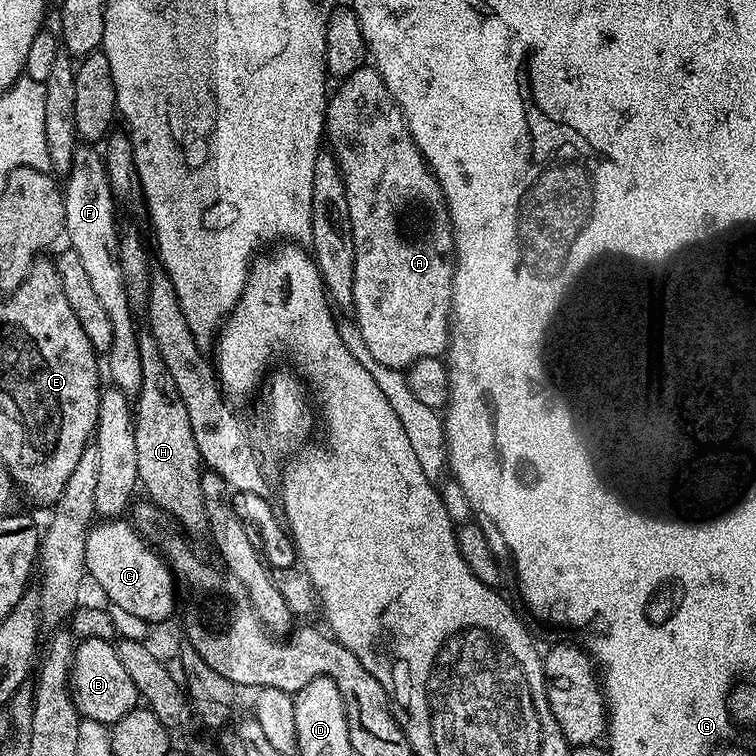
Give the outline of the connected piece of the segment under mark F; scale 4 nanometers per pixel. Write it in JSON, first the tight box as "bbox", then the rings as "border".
{"bbox":[62,146,142,397],"border":[[[77,146],[74,150],[74,158],[70,170],[66,173],[62,180],[62,191],[64,194],[64,232],[66,233],[67,247],[74,250],[74,254],[78,254],[79,260],[82,262],[83,269],[86,270],[86,279],[90,282],[90,286],[94,290],[98,303],[106,310],[107,317],[110,318],[110,326],[112,327],[112,345],[106,354],[108,360],[108,368],[106,364],[106,372],[112,375],[111,383],[115,387],[121,388],[128,397],[135,397],[142,386],[142,358],[138,358],[138,342],[140,336],[136,332],[136,324],[132,321],[134,309],[126,294],[126,286],[122,278],[122,270],[120,269],[120,234],[121,229],[116,228],[115,206],[118,206],[116,198],[112,195],[112,187],[108,182],[108,175],[104,166],[103,155],[99,151],[96,152],[92,146]]]}

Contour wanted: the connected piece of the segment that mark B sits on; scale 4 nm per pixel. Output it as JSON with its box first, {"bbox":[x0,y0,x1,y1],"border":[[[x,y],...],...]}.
{"bbox":[70,638,138,724],"border":[[[86,638],[75,645],[72,654],[70,691],[76,710],[85,720],[117,724],[122,717],[138,706],[138,693],[133,679],[126,674],[112,640]]]}

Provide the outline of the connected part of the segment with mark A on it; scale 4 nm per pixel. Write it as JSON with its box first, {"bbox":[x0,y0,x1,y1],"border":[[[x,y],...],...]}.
{"bbox":[324,66,456,370],"border":[[[365,66],[354,70],[354,74],[343,77],[339,81],[340,89],[333,91],[328,96],[328,109],[324,115],[324,130],[326,133],[327,147],[335,154],[340,162],[340,173],[344,176],[346,186],[346,202],[350,206],[350,222],[354,234],[354,302],[352,308],[356,312],[354,327],[360,332],[362,342],[366,342],[366,350],[370,350],[370,358],[387,368],[406,370],[414,362],[431,356],[443,357],[448,350],[448,337],[450,335],[450,321],[452,318],[452,283],[456,269],[456,235],[452,233],[452,219],[448,213],[448,203],[440,189],[436,176],[425,162],[424,155],[418,150],[414,138],[404,121],[402,110],[398,102],[386,90],[386,82],[378,74],[378,70]]]}

